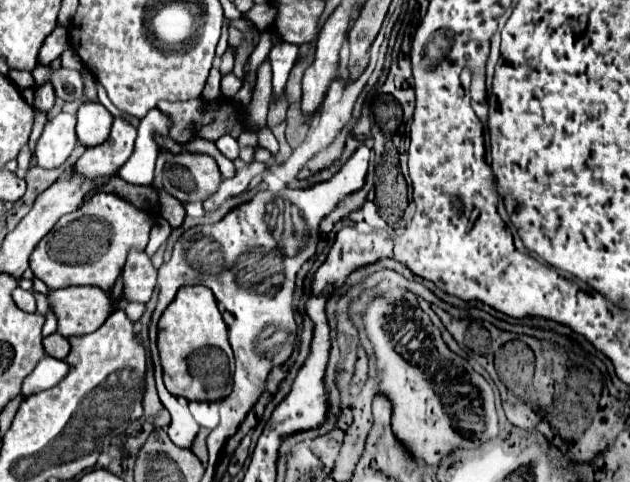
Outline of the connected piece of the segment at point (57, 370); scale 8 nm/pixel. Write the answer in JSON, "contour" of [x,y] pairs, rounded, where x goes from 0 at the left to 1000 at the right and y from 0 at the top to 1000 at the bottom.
{"contour":[[[78,737],[68,741],[65,753],[37,790],[37,820],[46,824],[62,811],[87,803],[94,790],[100,790],[100,782],[110,770],[113,770],[113,757],[106,749],[97,749],[97,745],[78,741]]]}

